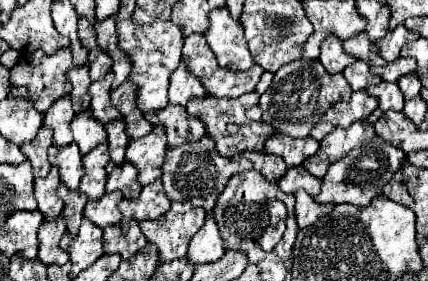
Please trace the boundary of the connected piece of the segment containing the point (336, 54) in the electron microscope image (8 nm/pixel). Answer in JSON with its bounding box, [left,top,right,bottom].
[319,36,355,74]

